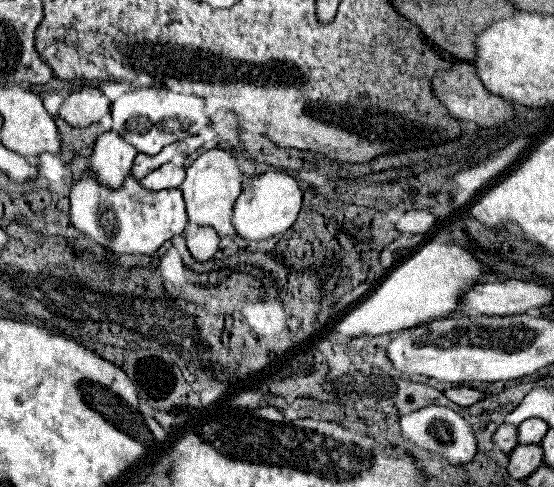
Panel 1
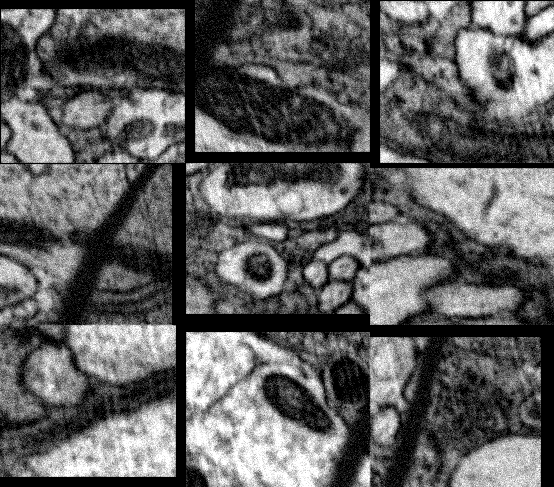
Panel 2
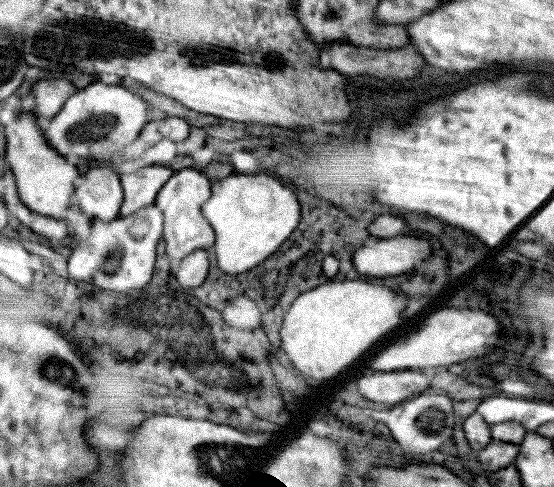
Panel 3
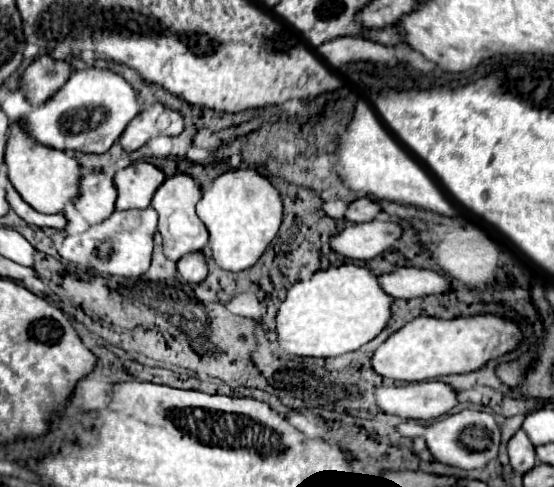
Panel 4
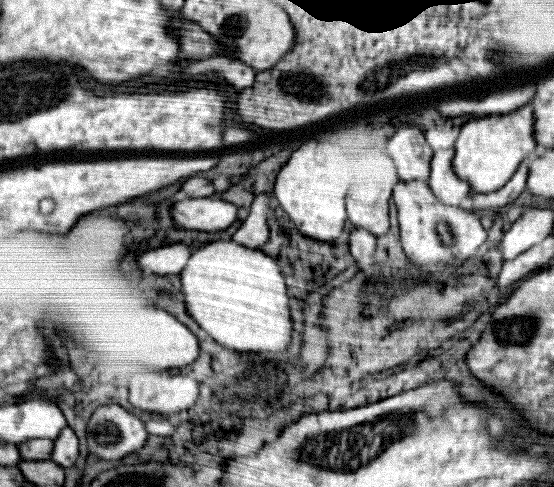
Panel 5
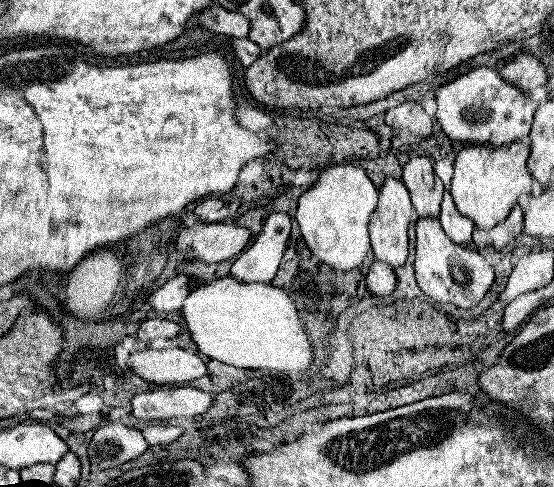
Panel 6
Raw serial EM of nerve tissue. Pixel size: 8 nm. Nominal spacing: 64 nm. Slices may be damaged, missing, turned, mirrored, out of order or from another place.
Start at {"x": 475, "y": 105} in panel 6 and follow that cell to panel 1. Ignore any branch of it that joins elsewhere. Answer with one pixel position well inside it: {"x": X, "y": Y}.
{"x": 150, "y": 118}

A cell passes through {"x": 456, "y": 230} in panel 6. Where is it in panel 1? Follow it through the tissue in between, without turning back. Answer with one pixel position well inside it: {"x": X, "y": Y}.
{"x": 113, "y": 159}

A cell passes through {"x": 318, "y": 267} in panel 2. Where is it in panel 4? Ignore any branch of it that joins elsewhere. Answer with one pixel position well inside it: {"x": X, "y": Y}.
{"x": 523, "y": 454}

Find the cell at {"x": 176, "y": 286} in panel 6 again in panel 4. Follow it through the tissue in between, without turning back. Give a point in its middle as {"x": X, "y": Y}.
{"x": 409, "y": 283}

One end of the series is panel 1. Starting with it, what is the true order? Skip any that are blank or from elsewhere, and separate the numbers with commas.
1, 2, 3, 4, 5, 6

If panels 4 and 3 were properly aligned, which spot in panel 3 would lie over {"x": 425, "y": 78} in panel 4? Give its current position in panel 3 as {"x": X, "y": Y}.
{"x": 427, "y": 77}

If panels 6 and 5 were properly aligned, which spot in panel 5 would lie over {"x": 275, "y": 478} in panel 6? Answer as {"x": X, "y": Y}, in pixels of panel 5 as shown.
{"x": 265, "y": 480}

